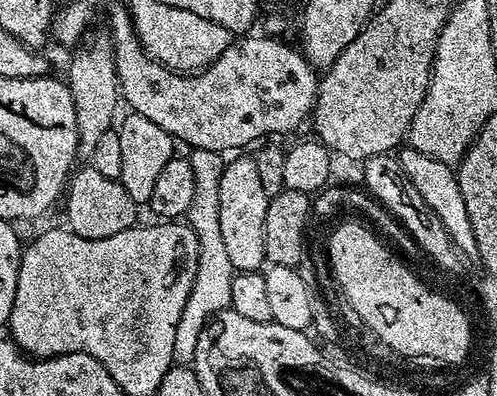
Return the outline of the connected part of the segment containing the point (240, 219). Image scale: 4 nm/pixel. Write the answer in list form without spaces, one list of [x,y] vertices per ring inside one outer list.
[[[254,158],[235,159],[223,168],[219,186],[219,208],[221,209],[221,237],[225,241],[225,250],[236,272],[257,271],[267,263],[265,253],[265,213],[267,197],[264,186],[257,173]]]

